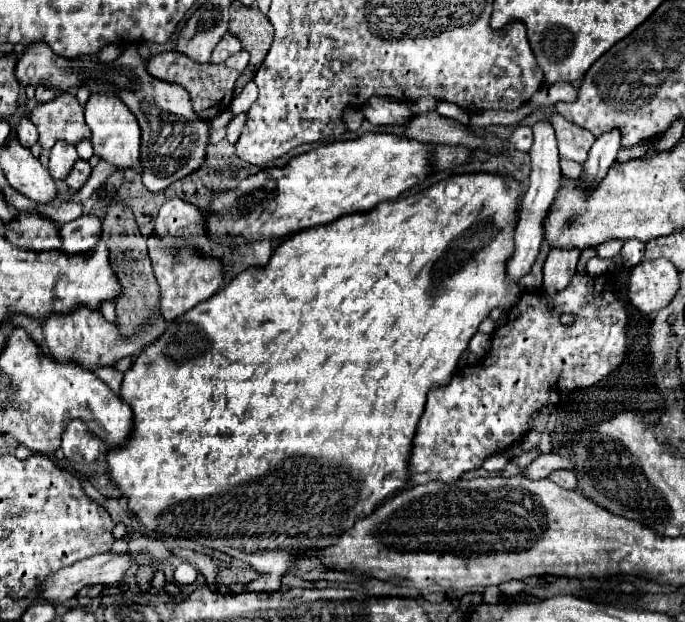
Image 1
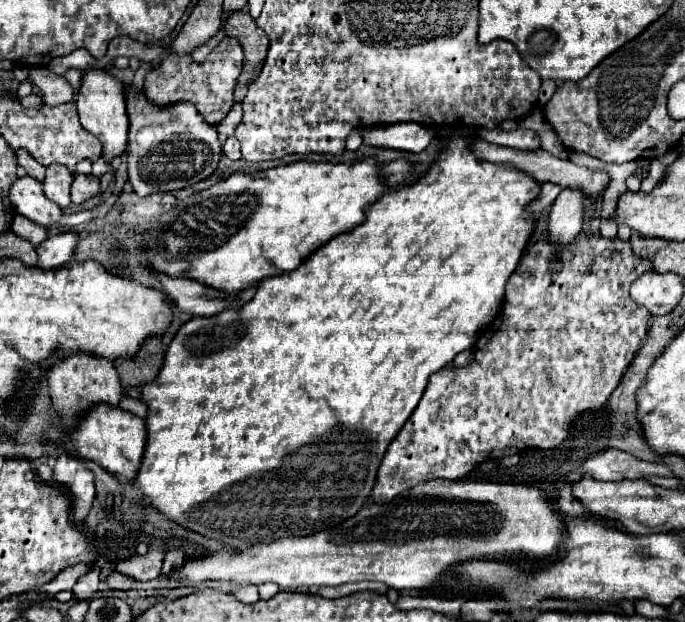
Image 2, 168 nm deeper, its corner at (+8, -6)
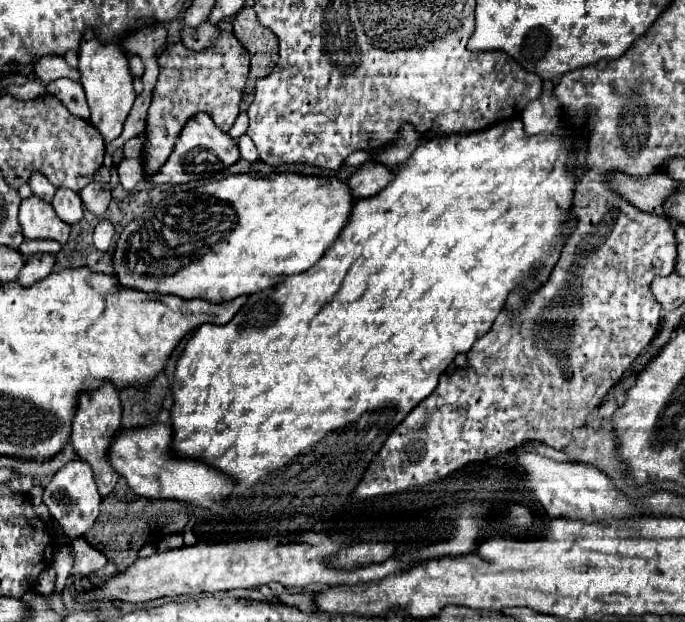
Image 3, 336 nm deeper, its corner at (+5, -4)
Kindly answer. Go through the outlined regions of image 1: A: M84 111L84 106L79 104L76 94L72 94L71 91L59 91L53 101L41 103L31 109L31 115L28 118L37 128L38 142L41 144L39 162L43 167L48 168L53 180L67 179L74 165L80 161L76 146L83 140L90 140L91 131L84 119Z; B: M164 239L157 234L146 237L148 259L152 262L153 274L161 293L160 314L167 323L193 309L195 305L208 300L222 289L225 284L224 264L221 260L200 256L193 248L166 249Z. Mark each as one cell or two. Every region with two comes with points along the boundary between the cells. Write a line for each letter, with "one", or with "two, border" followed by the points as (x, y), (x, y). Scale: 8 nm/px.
A: two, border (75, 146), (64, 140), (59, 140), (50, 149), (47, 159), (48, 167)
B: one

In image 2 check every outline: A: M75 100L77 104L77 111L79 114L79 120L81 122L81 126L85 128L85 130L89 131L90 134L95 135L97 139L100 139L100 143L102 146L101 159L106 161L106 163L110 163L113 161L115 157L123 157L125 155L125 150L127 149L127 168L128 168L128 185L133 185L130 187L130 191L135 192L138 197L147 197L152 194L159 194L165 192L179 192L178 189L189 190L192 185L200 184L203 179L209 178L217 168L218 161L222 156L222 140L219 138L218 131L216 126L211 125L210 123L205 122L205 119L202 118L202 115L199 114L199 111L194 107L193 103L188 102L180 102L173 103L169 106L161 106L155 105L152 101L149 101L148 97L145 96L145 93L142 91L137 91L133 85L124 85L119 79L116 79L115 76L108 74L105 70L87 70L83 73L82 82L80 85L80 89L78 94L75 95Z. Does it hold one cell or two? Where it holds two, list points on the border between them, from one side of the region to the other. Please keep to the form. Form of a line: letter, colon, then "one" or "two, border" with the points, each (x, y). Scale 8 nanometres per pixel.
A: two, border (124, 85), (123, 93), (128, 121), (126, 148)

